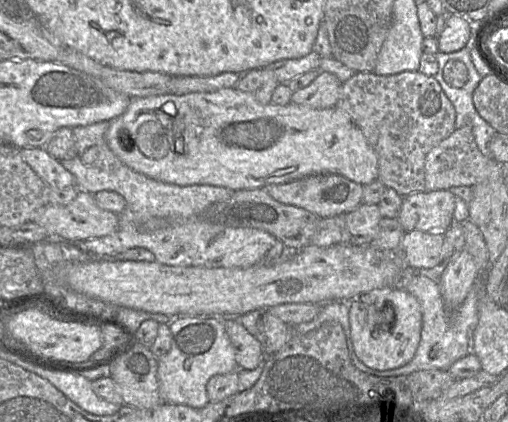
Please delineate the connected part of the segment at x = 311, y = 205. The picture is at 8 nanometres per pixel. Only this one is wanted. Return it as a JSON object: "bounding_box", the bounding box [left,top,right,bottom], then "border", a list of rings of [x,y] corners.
{"bounding_box":[263,174,363,218],"border":[[[317,174],[283,184],[267,185],[263,189],[276,201],[293,205],[319,218],[345,215],[363,203],[363,185],[338,174]]]}

